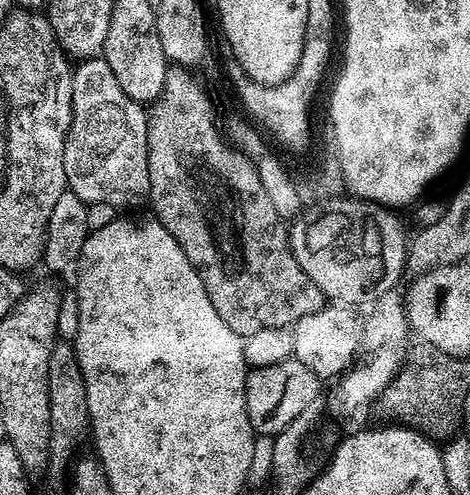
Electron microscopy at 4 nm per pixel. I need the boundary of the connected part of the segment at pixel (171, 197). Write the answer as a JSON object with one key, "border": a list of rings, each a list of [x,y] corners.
{"border":[[[172,65],[167,74],[163,96],[156,98],[147,119],[147,159],[149,160],[149,202],[155,205],[154,217],[181,244],[189,264],[201,276],[205,292],[217,308],[217,316],[229,324],[233,333],[245,339],[253,332],[273,328],[294,327],[301,316],[313,316],[325,305],[321,288],[305,276],[305,268],[297,264],[291,251],[288,223],[273,208],[255,162],[242,154],[221,129],[221,118],[215,111],[215,102],[203,87],[194,69]]]}

